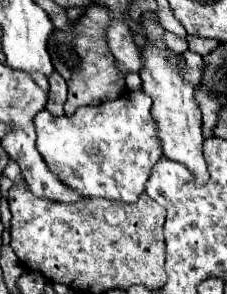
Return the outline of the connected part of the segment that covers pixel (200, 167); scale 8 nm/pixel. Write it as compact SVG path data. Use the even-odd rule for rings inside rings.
M141 18L141 24L151 42L151 46L143 50L145 66L141 72L141 80L143 80L143 92L153 98L151 112L153 112L153 120L157 124L157 138L161 142L161 152L165 158L181 162L185 168L189 168L189 172L193 172L193 176L195 176L195 184L205 184L205 180L209 180L209 172L207 172L207 164L205 164L203 152L201 152L201 148L203 148L201 112L199 112L199 106L193 96L193 86L185 84L181 78L185 60L181 60L179 64L169 64L165 58L169 48L161 40L161 34L163 34L161 24L147 20L147 18Z

